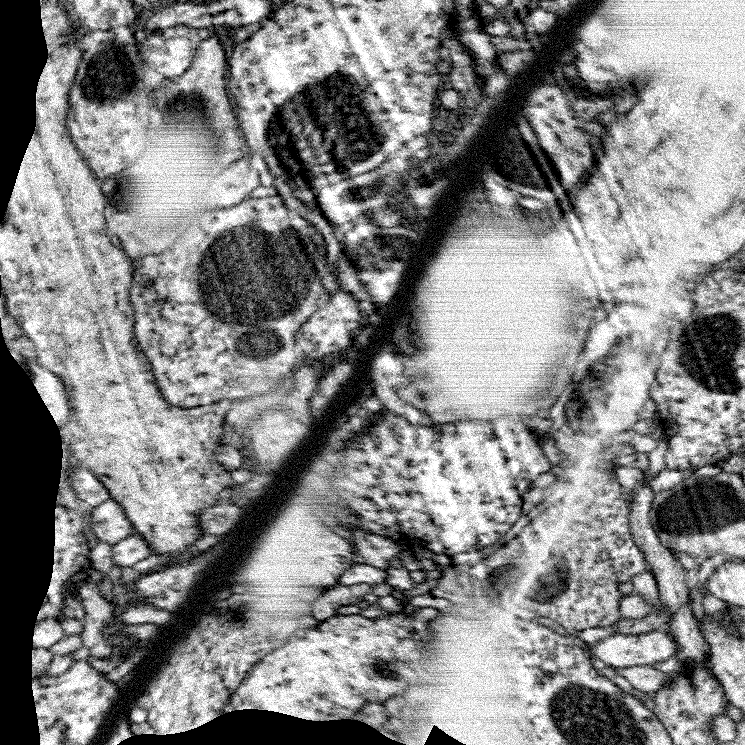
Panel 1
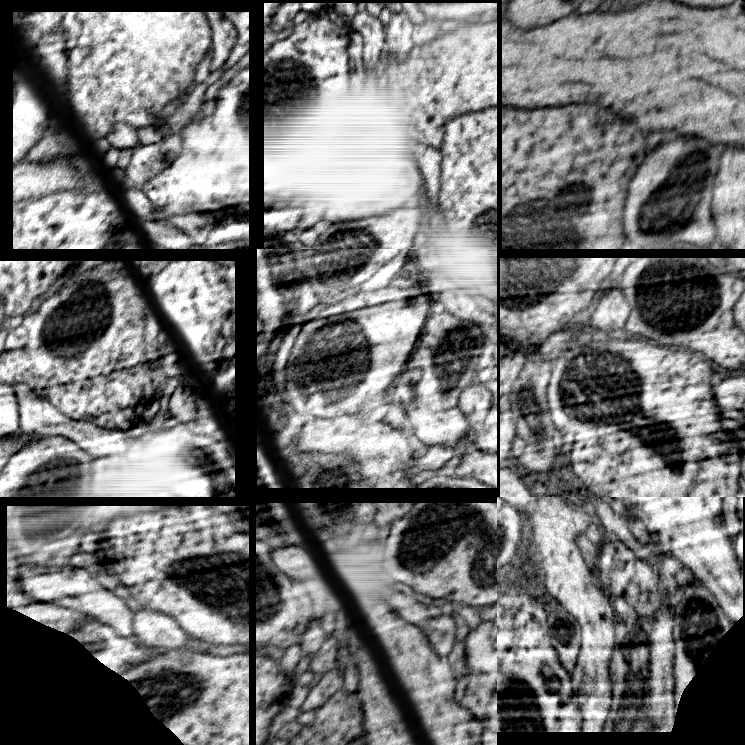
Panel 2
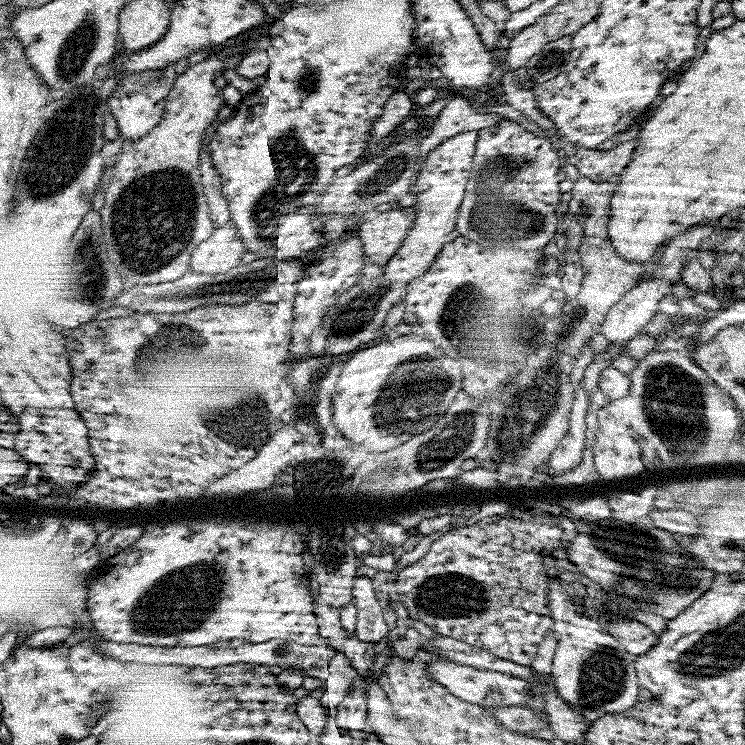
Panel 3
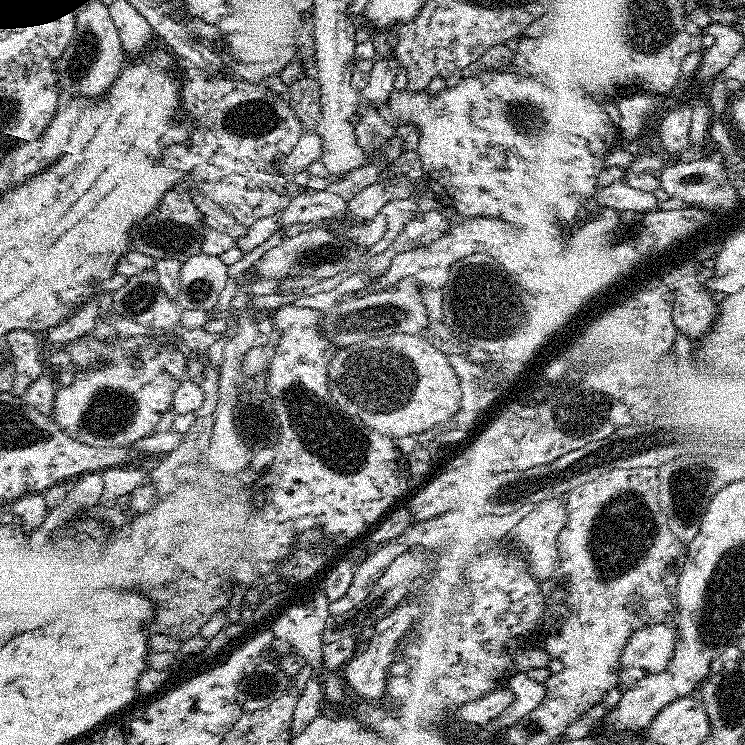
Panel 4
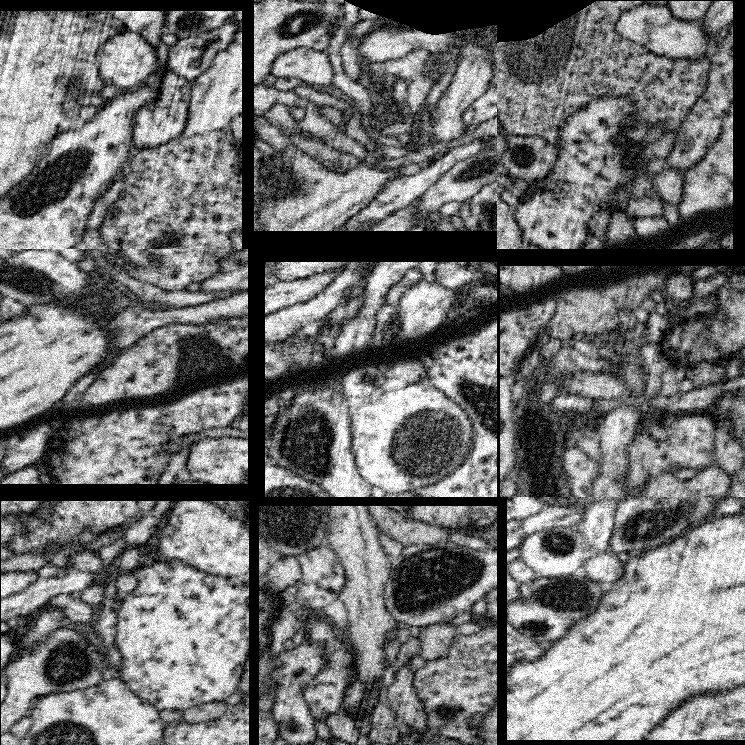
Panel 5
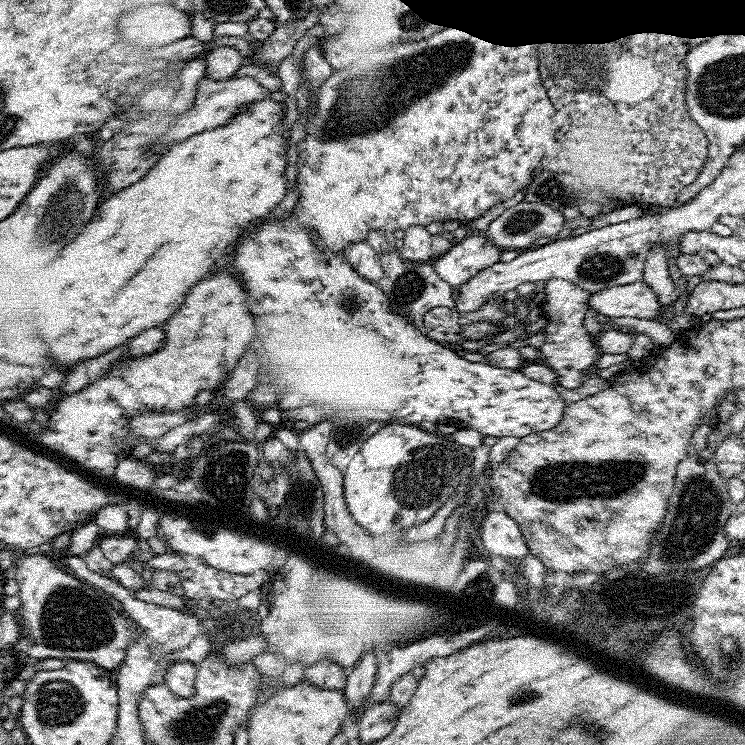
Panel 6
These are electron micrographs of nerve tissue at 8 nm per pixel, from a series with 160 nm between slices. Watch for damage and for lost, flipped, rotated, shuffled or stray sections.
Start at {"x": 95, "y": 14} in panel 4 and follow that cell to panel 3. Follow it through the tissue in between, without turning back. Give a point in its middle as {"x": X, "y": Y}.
{"x": 594, "y": 673}

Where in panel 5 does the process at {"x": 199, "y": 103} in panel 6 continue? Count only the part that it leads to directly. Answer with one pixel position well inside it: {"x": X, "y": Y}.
{"x": 314, "y": 67}

